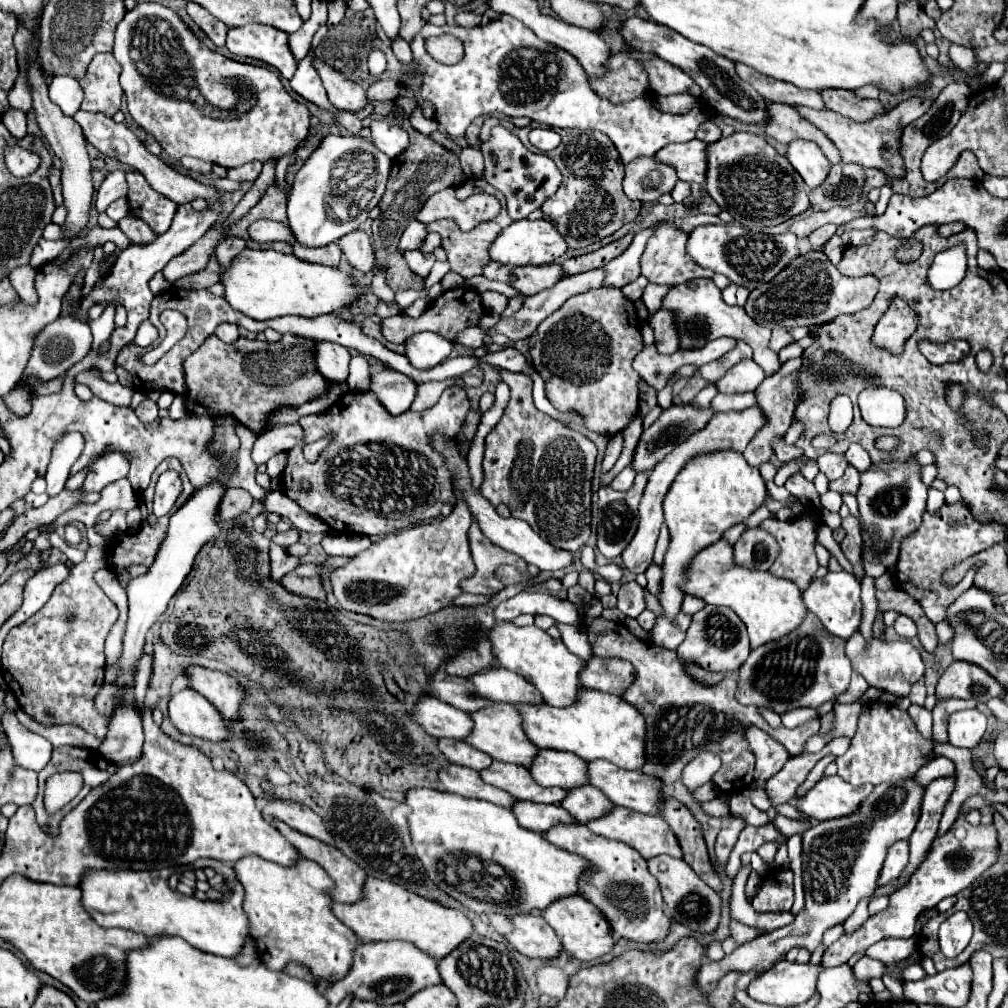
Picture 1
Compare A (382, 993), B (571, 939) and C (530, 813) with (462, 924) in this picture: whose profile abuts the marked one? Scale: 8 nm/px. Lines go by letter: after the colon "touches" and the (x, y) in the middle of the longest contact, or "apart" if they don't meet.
A: touches (402, 941)
B: apart
C: apart

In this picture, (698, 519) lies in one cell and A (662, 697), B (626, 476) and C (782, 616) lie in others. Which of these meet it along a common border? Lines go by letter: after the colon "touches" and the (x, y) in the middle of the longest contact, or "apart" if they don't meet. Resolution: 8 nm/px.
A: touches (661, 646)
B: apart
C: touches (693, 560)

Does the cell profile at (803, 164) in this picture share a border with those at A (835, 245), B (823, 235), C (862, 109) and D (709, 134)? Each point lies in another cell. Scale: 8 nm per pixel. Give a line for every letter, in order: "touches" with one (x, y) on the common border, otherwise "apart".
A: apart
B: apart
C: apart
D: apart

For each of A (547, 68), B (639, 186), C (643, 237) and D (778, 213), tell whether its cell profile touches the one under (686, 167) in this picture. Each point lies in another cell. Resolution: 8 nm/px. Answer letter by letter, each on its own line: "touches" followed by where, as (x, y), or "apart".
A: touches (673, 142)
B: touches (668, 165)
C: apart
D: touches (706, 164)

